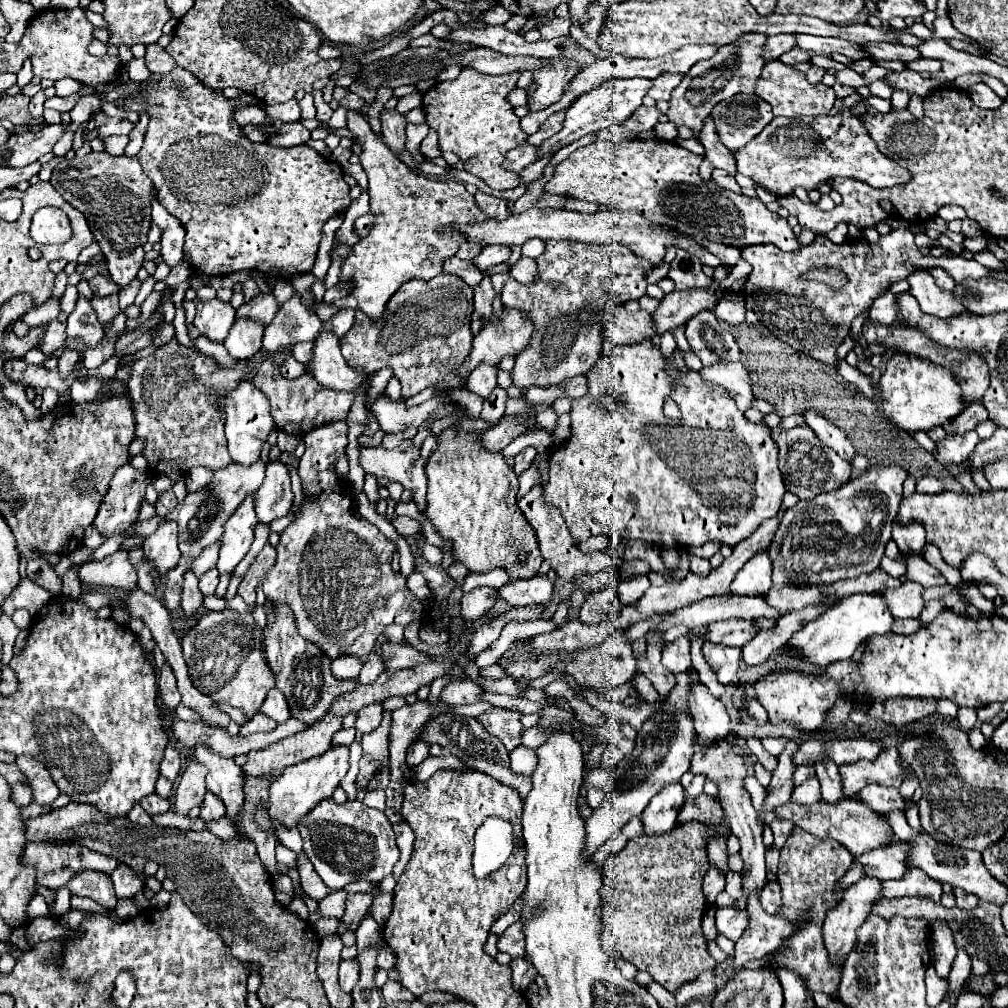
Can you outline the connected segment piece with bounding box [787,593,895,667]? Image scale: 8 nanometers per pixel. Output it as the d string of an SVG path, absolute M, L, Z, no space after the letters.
M857 593L841 599L831 609L823 611L817 619L809 621L803 629L799 629L791 639L789 647L805 655L811 663L819 667L827 667L833 661L851 659L857 647L873 637L873 635L887 635L893 627L895 617L891 615L883 593Z

